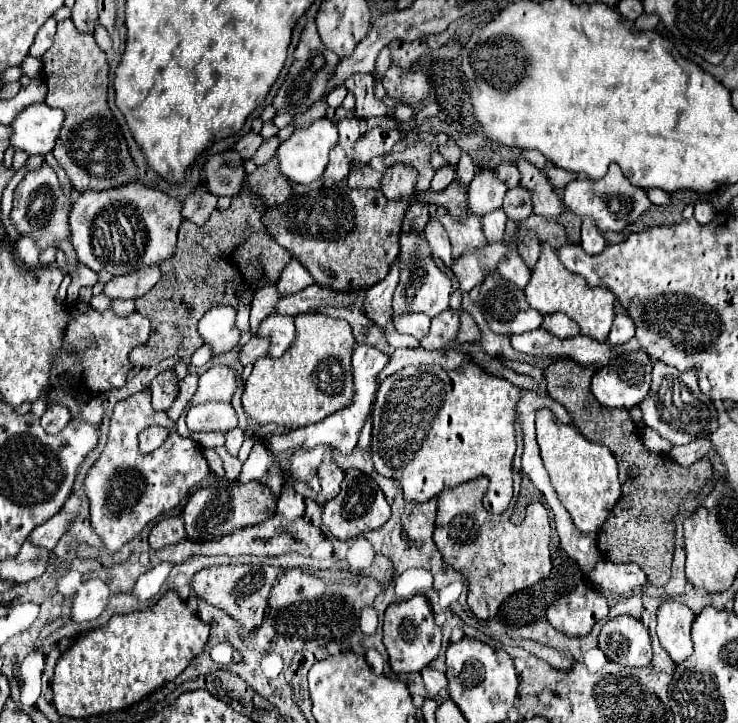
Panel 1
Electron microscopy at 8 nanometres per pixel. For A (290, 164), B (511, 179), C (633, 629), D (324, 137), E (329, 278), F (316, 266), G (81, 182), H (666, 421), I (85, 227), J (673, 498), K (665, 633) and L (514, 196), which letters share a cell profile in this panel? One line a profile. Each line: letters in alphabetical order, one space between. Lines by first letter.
A D
B
C
E F
G
H
I
J
K
L

